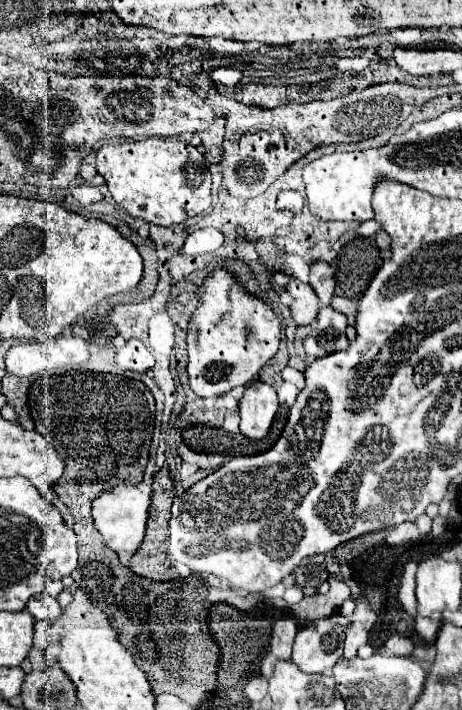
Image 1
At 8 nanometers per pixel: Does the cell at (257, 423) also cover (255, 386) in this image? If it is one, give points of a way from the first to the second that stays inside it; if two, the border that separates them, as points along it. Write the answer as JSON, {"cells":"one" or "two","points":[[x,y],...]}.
{"cells":"one","points":[[258,404]]}

